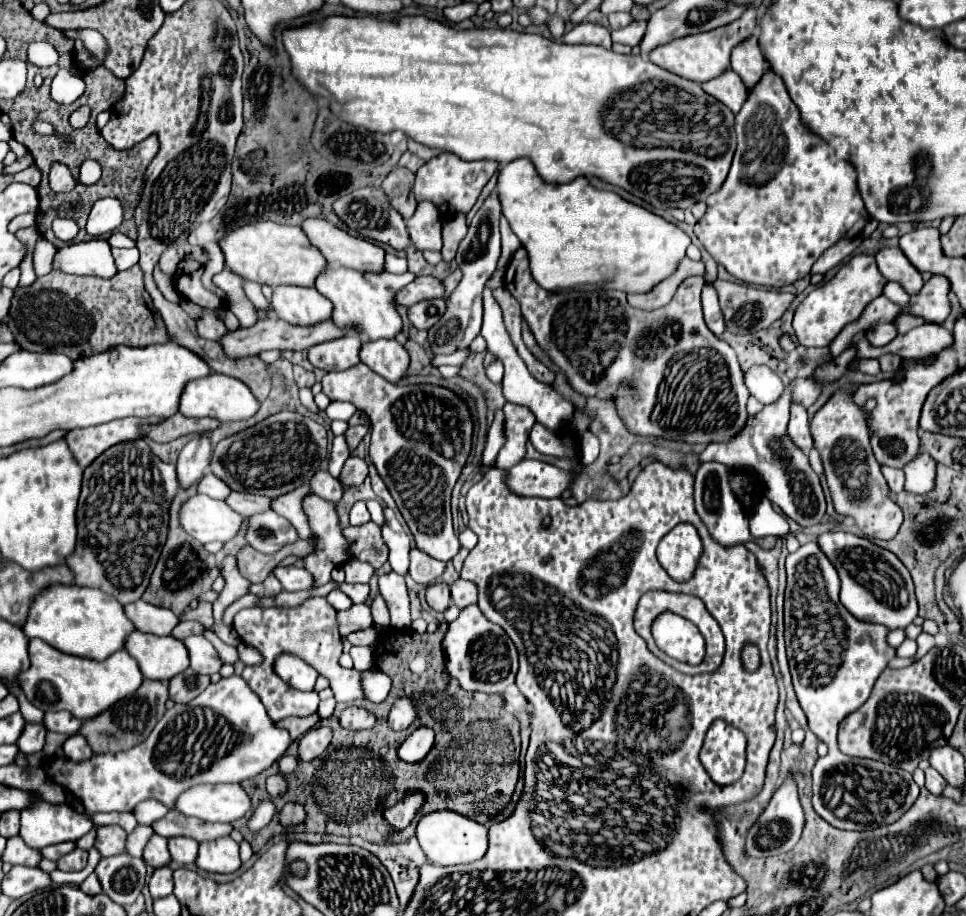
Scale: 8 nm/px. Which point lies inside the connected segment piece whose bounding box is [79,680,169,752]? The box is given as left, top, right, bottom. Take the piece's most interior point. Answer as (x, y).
(129, 721)

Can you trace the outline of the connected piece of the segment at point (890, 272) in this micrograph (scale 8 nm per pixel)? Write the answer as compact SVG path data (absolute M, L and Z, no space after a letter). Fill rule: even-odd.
M891 246L891 248L879 250L875 254L875 260L877 260L879 272L887 280L899 282L907 294L913 296L923 286L921 272L907 260L907 256L901 252L899 246Z

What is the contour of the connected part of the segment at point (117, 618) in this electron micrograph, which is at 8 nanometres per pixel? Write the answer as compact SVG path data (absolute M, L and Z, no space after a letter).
M51 584L45 592L39 592L33 598L27 622L23 626L23 632L29 638L41 638L65 654L91 660L105 660L113 652L121 650L125 638L133 630L135 626L127 620L123 606L113 596L107 596L97 588L77 584Z

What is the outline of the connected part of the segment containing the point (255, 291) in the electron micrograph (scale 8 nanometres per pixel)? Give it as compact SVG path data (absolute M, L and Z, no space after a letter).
M244 280L243 289L256 309L265 311L271 310L271 305L263 295L259 284Z

